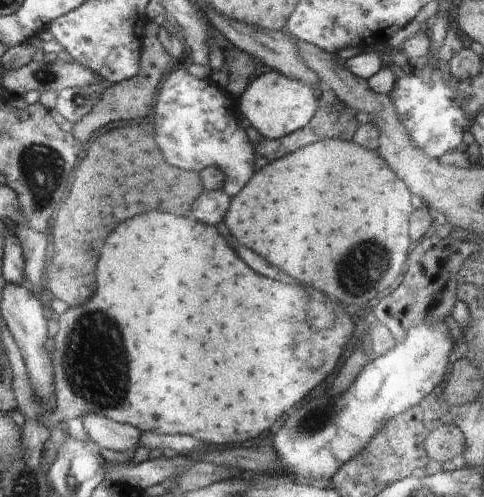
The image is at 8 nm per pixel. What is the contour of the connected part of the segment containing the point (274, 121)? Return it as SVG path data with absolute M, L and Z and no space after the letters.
M268 68L236 99L238 115L246 116L262 136L274 140L306 126L318 108L321 93L318 83L305 83Z

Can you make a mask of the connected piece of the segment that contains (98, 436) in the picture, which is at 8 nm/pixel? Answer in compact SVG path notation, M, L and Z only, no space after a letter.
M84 414L82 422L84 422L84 430L86 430L88 438L106 450L128 452L128 450L136 448L136 444L138 444L140 430L136 430L134 426L118 424L118 422L106 420L104 416L98 416L98 414Z

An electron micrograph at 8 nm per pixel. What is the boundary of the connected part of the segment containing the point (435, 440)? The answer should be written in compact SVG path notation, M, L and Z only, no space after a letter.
M453 423L449 426L442 425L430 432L426 440L426 452L436 462L452 460L454 456L460 456L465 451L465 439L460 428Z

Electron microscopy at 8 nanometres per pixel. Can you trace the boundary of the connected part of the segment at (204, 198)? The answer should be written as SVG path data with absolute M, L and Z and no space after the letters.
M204 189L202 194L193 202L191 210L194 220L200 220L204 224L218 224L226 210L228 210L228 194L220 189Z

